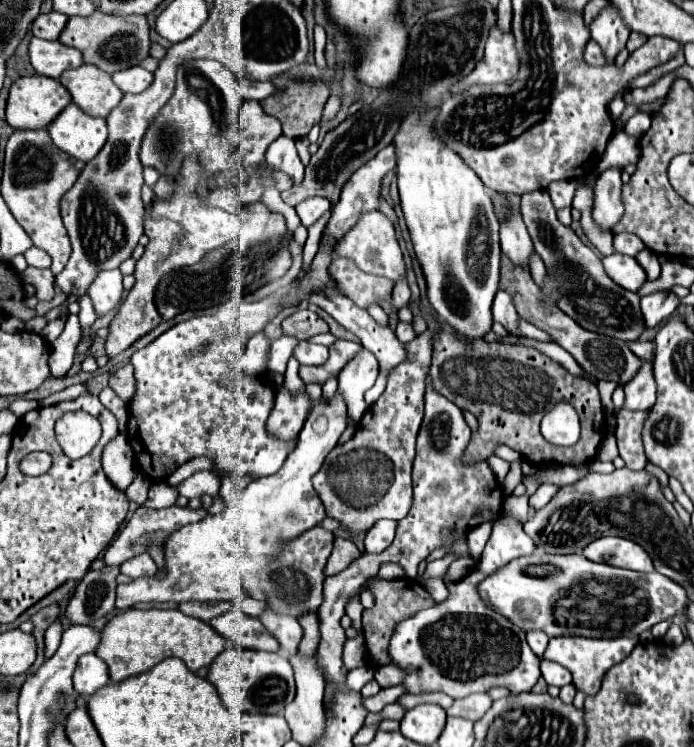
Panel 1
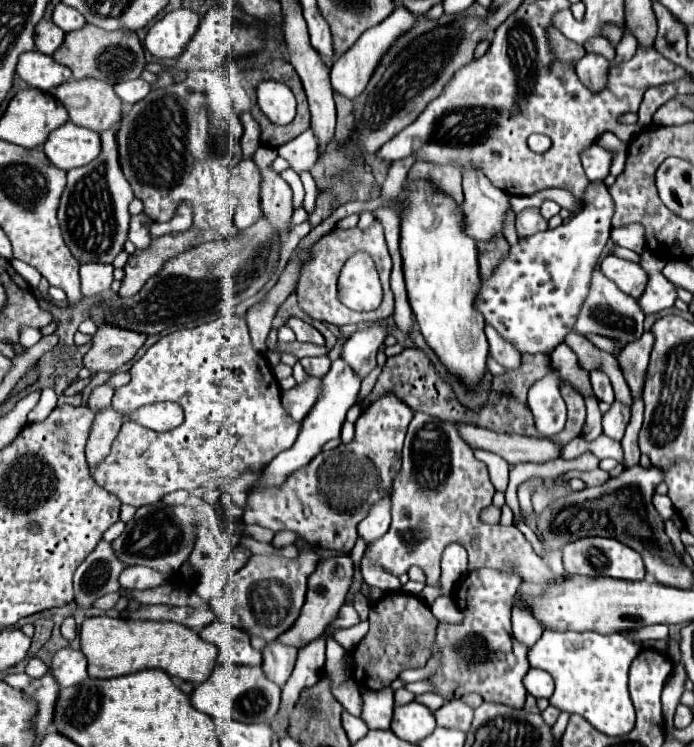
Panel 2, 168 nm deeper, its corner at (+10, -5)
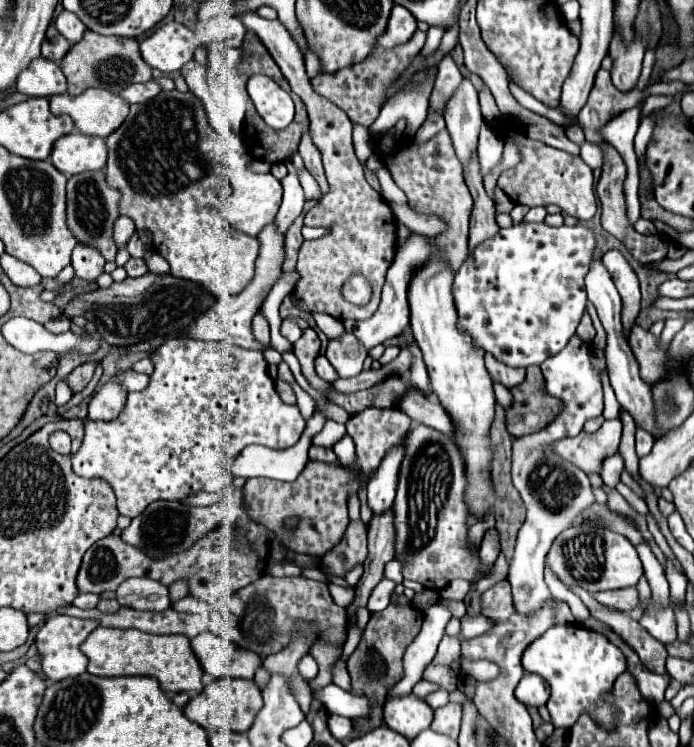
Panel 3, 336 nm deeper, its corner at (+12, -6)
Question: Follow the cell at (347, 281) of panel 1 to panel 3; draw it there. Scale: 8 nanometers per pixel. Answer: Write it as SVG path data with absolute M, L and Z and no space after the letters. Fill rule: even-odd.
M240 12L236 16L268 48L268 52L280 66L282 74L290 82L292 92L298 94L306 104L312 136L316 146L320 146L326 178L330 184L328 194L324 194L322 200L304 216L306 226L324 226L332 230L318 240L306 240L302 244L298 256L300 280L296 282L292 294L294 306L300 312L312 316L322 312L338 320L348 320L348 318L366 320L378 310L386 270L390 268L396 254L396 218L390 206L384 202L384 198L366 182L362 164L358 162L352 146L352 122L336 104L332 104L312 88L310 76L306 74L306 66L304 66L304 54L296 44L296 40L292 38L292 34L286 30L286 26L280 20L266 20L256 12ZM354 272L368 276L368 280L372 282L372 302L368 304L368 310L344 302L340 294L340 286L344 284L348 274Z

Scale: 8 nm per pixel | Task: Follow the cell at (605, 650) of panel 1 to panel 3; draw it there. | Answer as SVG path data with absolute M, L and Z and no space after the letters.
M578 624L552 626L540 638L536 638L522 654L522 666L526 672L540 674L550 684L550 698L546 708L552 716L554 728L572 728L582 714L588 714L600 728L614 730L618 712L608 700L616 678L628 670L624 652L612 644L604 634L584 630Z

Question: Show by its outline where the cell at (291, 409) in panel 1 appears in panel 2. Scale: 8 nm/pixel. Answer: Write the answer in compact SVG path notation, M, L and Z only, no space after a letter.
M308 377L304 383L296 385L294 389L282 391L282 405L284 409L296 419L302 421L306 413L310 413L314 401L318 401L318 389L322 387L322 379Z

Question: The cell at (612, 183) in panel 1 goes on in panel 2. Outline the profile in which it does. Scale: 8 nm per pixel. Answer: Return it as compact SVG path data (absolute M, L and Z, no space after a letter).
M592 183L586 191L582 213L572 215L556 229L546 229L542 233L522 237L514 245L510 245L510 253L498 263L498 269L494 269L494 273L488 279L480 281L474 307L484 315L486 325L492 325L500 333L500 337L504 341L510 341L522 355L552 353L554 347L558 347L564 341L564 337L574 329L578 309L582 309L582 301L586 299L590 287L592 271L612 231L612 223L610 223L612 215L614 215L614 203L606 185Z

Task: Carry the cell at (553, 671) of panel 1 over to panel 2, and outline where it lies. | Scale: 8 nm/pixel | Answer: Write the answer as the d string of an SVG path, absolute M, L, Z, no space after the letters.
M530 669L526 673L526 677L524 677L524 687L536 699L538 697L548 699L554 693L554 681L552 681L552 677L546 671L542 671L542 669Z

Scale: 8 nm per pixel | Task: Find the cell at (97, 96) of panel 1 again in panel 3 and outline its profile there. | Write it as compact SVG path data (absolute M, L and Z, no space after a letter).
M86 88L78 96L52 96L50 110L54 114L68 114L82 134L106 138L128 116L128 102L102 88Z

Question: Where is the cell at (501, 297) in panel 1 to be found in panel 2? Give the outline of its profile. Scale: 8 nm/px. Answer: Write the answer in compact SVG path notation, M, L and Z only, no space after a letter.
M486 325L486 337L488 337L488 343L490 343L492 359L506 369L518 369L520 353L514 349L514 345L504 341L490 325Z

